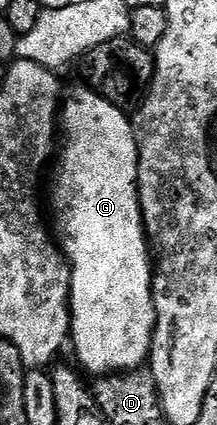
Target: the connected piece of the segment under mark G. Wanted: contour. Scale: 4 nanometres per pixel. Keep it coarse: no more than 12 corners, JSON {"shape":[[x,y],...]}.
{"shape":[[62,104],[54,232],[71,347],[139,369],[156,325],[125,109]]}

